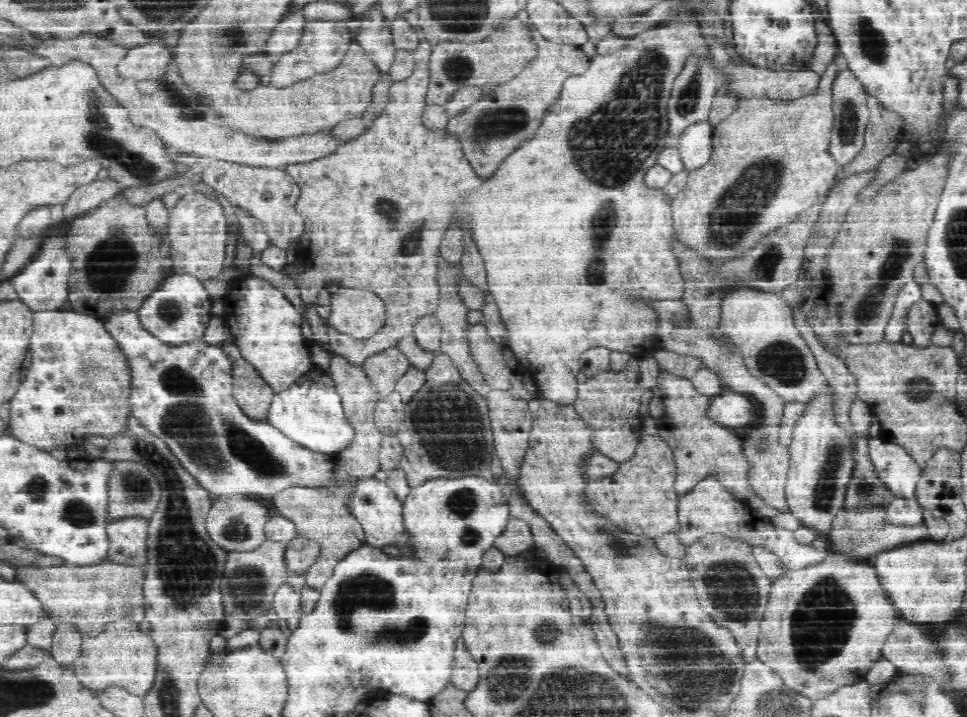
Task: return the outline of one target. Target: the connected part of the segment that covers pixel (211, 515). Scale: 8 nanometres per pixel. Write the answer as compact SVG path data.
M244 494L212 495L205 525L214 542L229 552L242 553L258 550L269 539L266 524L274 517L274 512L270 510L270 507L269 501Z

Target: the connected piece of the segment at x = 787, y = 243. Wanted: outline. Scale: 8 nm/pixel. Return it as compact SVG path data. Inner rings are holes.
M800 221L784 223L780 227L764 233L753 247L738 253L728 260L713 260L711 256L701 253L678 242L678 259L681 261L684 301L690 307L692 319L696 325L705 329L716 330L718 322L722 320L722 306L725 300L740 288L749 288L750 291L779 293L786 286L798 283L800 272L805 260L806 238L809 237L810 222ZM804 248L804 250L802 250Z

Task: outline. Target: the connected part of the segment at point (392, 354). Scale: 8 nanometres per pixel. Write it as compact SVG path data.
M398 346L370 356L362 370L371 380L381 398L395 391L397 380L412 366L410 359Z

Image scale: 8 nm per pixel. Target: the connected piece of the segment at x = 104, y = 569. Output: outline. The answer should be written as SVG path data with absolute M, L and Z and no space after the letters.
M106 560L102 564L84 568L56 566L50 570L18 570L16 580L24 582L41 600L43 609L50 610L59 623L76 624L88 637L100 635L106 624L122 616L129 616L134 622L141 623L148 612L148 601L144 596L146 567Z

